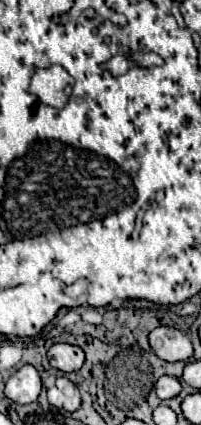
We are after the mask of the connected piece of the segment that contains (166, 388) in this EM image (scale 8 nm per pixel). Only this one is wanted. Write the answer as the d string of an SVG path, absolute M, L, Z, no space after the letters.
M161 376L157 382L155 382L155 394L161 398L161 400L169 400L173 396L177 396L181 392L181 384L177 378L173 376Z

